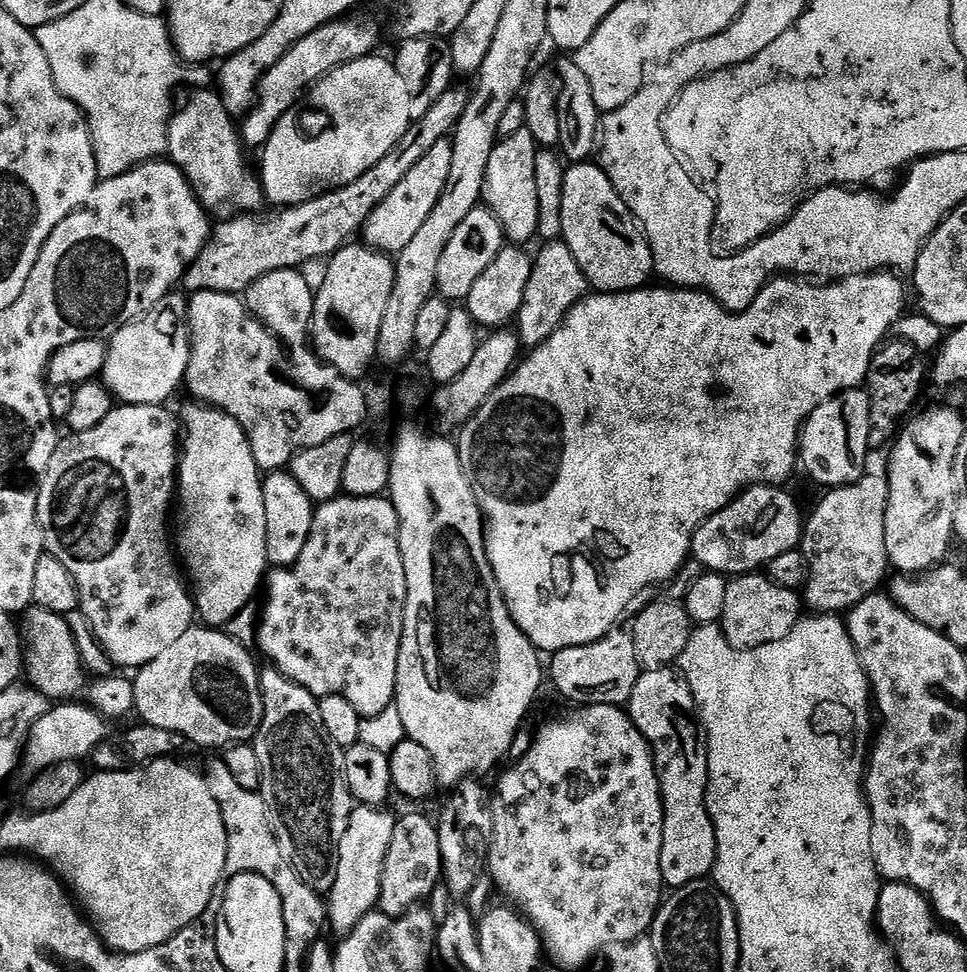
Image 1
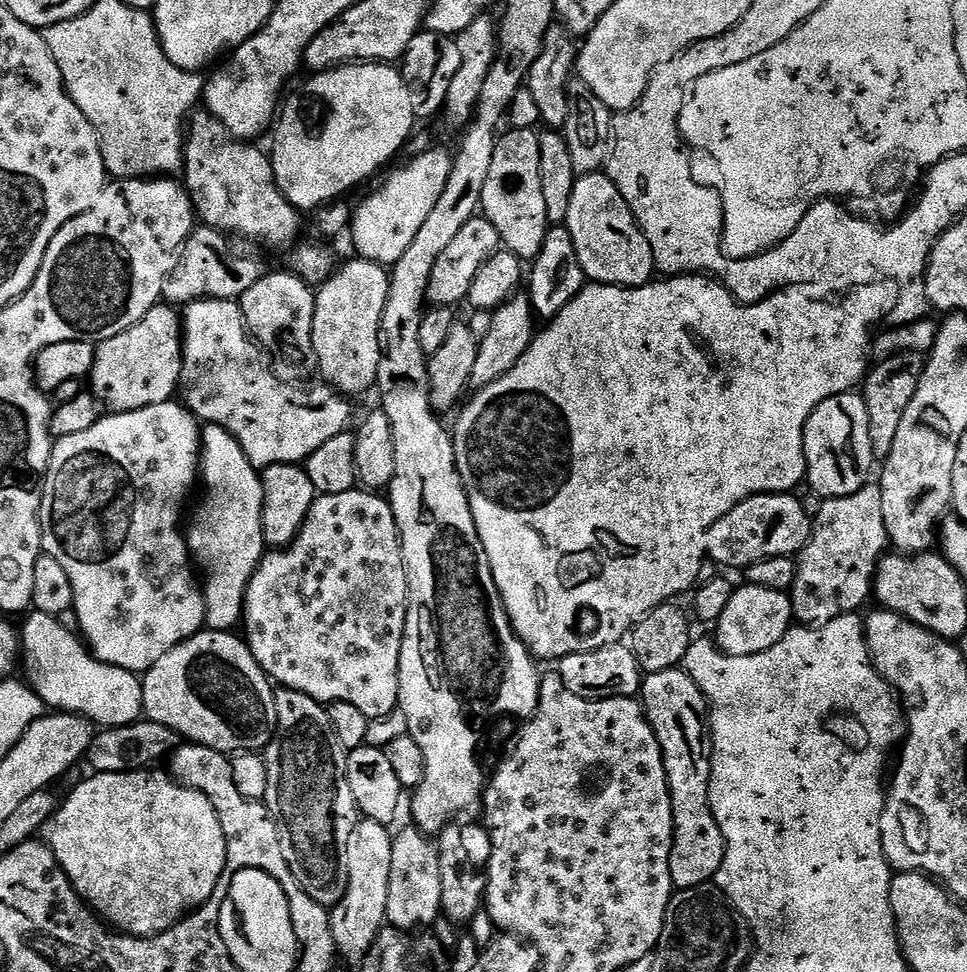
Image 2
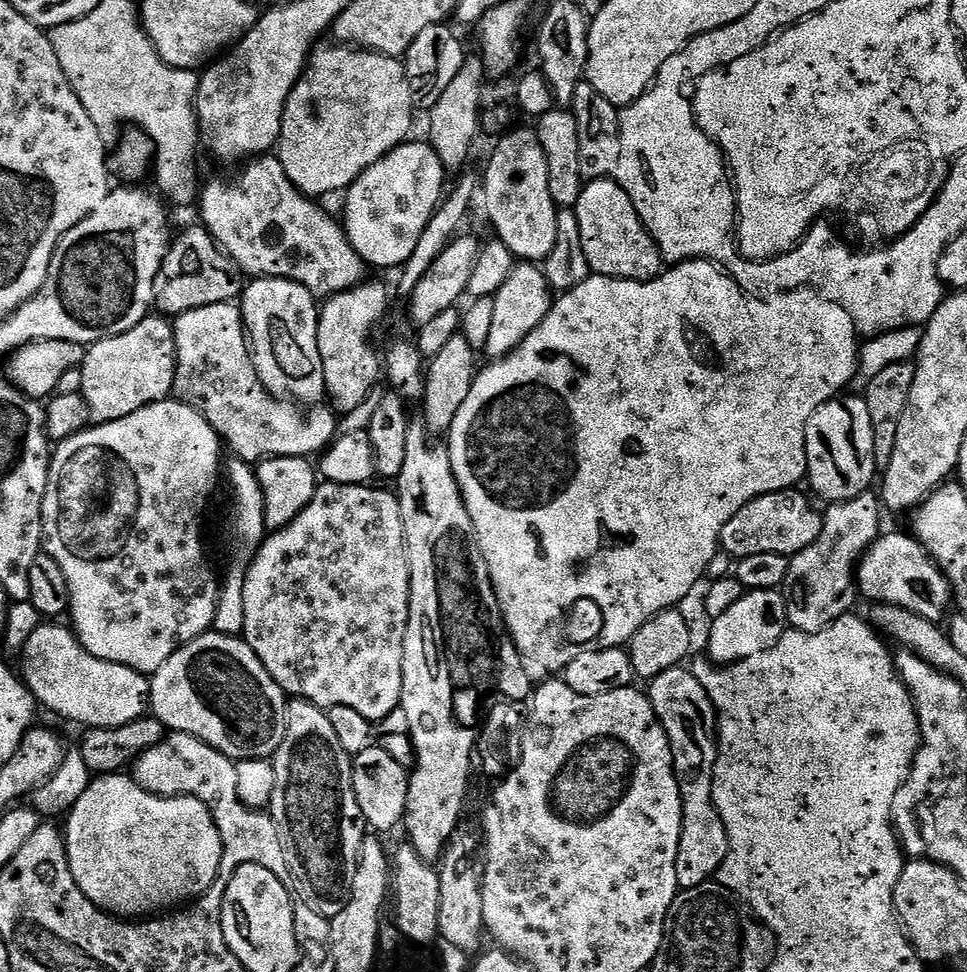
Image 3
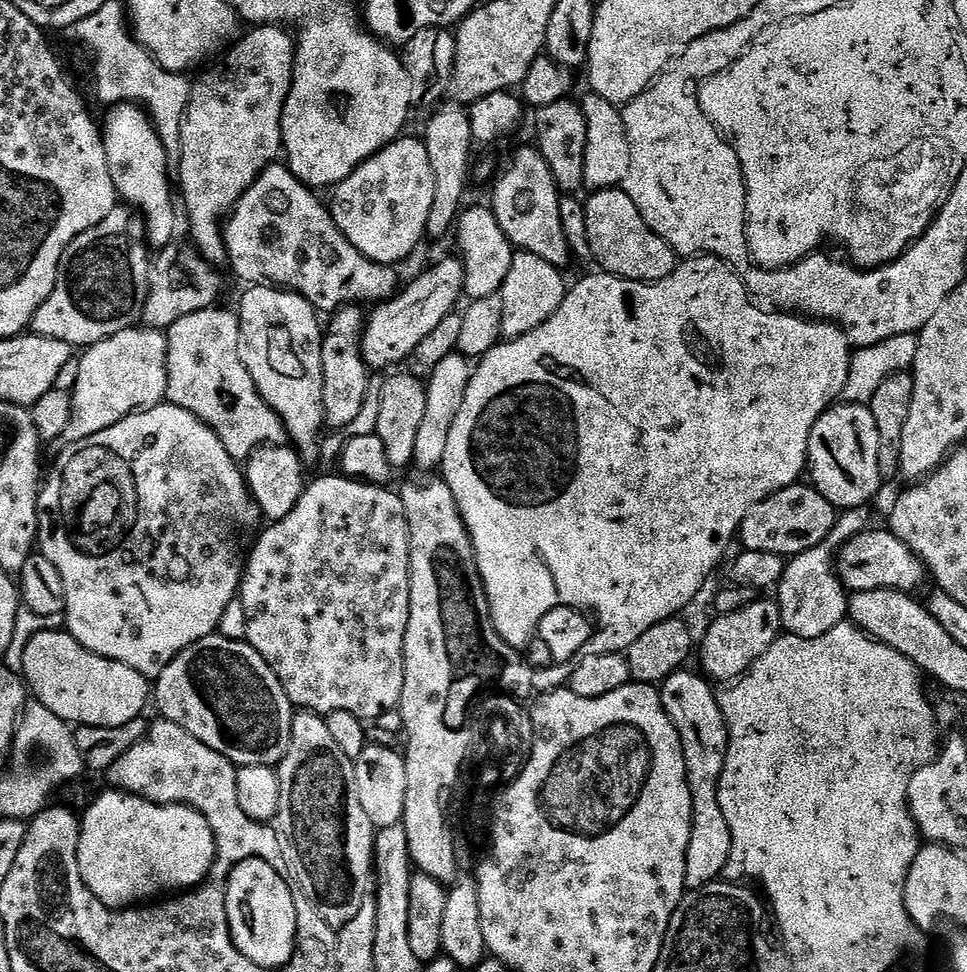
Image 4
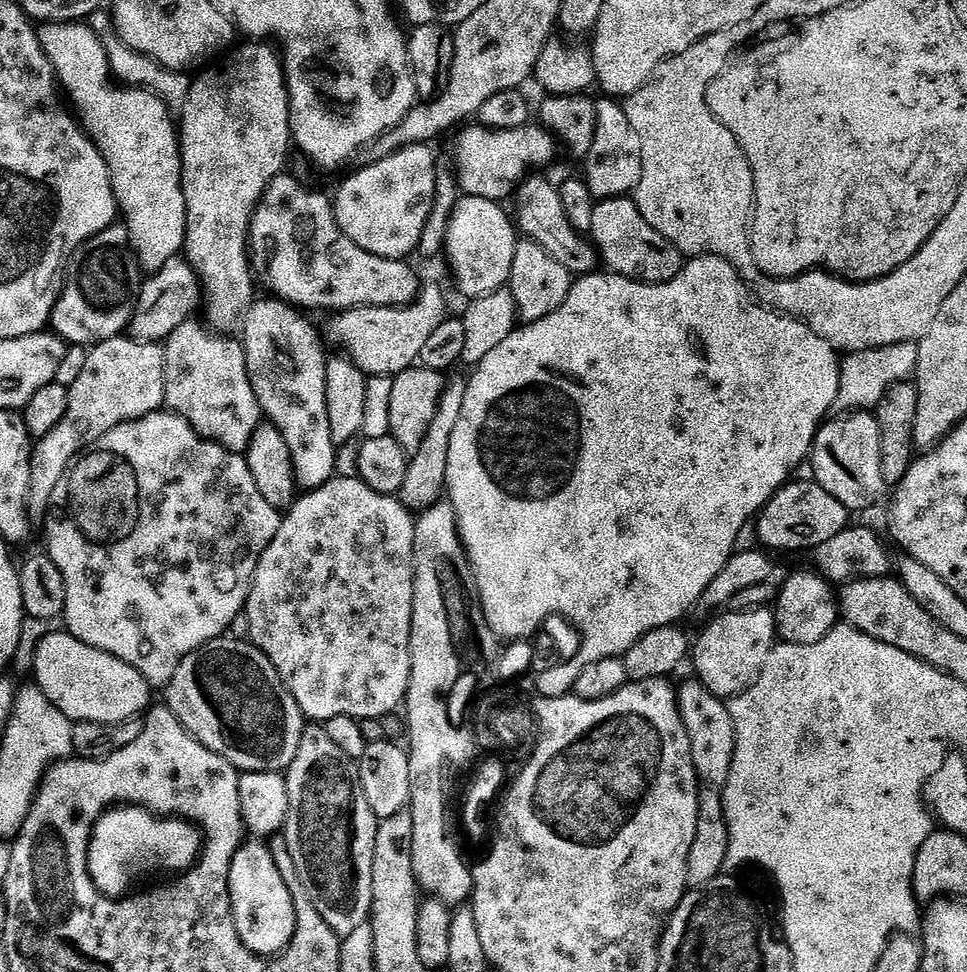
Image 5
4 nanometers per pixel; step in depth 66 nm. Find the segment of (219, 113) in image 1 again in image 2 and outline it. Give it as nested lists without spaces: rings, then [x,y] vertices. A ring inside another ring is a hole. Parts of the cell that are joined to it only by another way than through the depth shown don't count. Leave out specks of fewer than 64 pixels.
[[[207,110],[200,111],[191,117],[186,128],[182,169],[182,180],[192,198],[192,207],[195,208],[197,217],[209,228],[216,228],[225,234],[237,232],[238,235],[245,236],[248,240],[257,240],[268,248],[290,247],[300,236],[302,213],[276,187],[269,153],[265,149],[263,152],[262,149],[255,148],[257,146],[255,143],[235,138],[225,139],[225,144],[220,144],[220,136],[222,137],[220,120]]]

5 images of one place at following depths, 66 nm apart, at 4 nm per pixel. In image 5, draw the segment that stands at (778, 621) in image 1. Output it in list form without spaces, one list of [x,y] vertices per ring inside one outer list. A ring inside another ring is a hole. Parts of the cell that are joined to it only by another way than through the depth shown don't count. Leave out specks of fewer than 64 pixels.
[[[771,607],[751,608],[748,612],[729,612],[717,615],[704,628],[704,633],[700,637],[695,637],[694,647],[690,652],[690,664],[696,667],[695,679],[712,691],[715,696],[721,698],[731,698],[744,691],[756,675],[760,673],[761,666],[766,662],[766,658],[772,652],[778,640],[776,630],[776,614]]]

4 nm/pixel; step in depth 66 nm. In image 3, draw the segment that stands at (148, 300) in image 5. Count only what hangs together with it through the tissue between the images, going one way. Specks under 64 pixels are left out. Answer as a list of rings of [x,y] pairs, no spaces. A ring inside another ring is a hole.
[[[188,228],[173,239],[156,279],[154,308],[157,313],[175,318],[211,304],[231,304],[246,287],[245,273],[225,254],[207,228]]]

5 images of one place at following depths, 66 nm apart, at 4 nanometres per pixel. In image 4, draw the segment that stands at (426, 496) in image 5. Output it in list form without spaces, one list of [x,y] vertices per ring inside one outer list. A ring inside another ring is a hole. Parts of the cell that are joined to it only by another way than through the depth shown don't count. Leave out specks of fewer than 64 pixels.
[[[455,351],[446,358],[442,358],[442,362],[438,362],[438,366],[434,366],[427,373],[426,414],[423,415],[422,426],[418,426],[418,434],[414,438],[414,458],[412,459],[412,464],[420,467],[417,469],[421,473],[435,473],[443,465],[446,442],[450,438],[454,418],[458,418],[458,410],[462,410],[462,402],[466,398],[466,390],[470,386],[473,371],[469,357]]]

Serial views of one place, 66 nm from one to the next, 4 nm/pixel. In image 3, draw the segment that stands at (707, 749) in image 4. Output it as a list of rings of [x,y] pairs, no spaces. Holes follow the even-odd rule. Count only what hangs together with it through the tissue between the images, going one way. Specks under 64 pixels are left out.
[[[687,667],[671,668],[655,676],[647,685],[648,701],[654,706],[662,730],[670,738],[674,774],[682,794],[682,838],[678,842],[678,882],[681,889],[709,883],[728,857],[726,826],[714,806],[714,766],[718,751],[716,708],[702,682]]]

